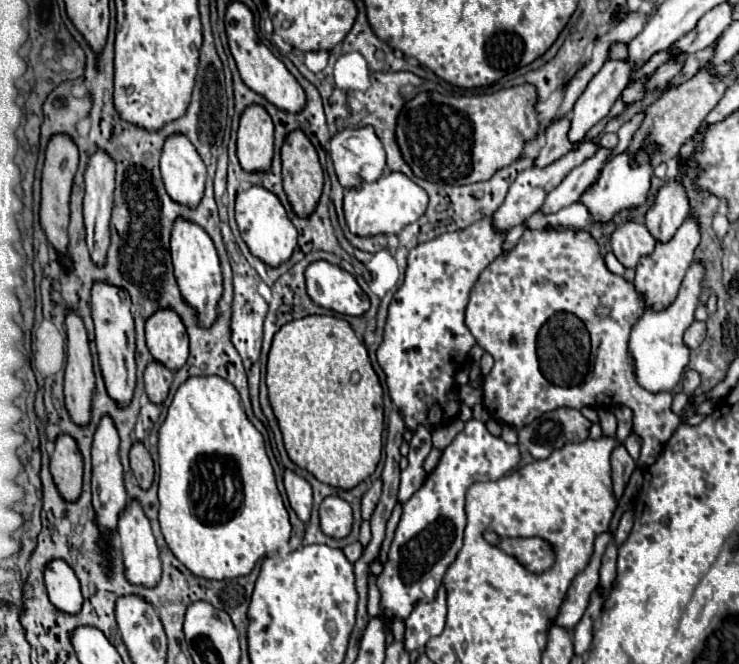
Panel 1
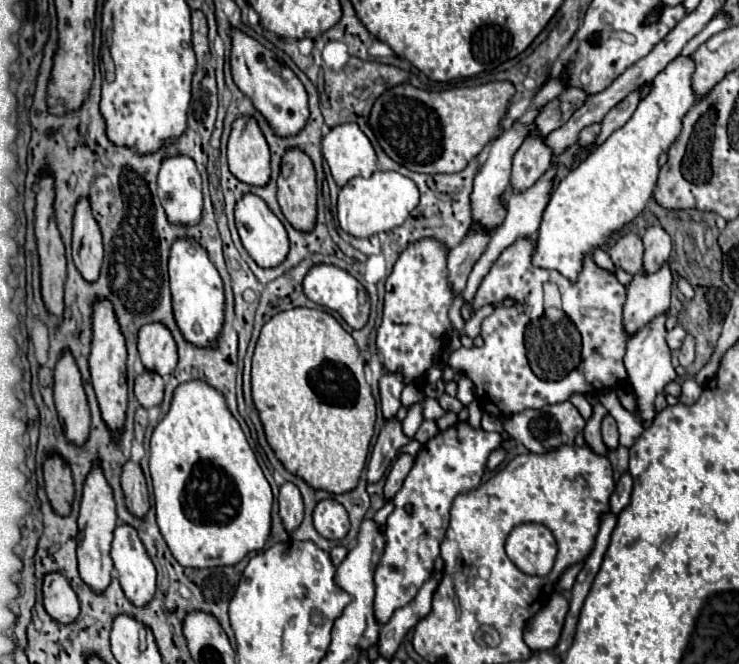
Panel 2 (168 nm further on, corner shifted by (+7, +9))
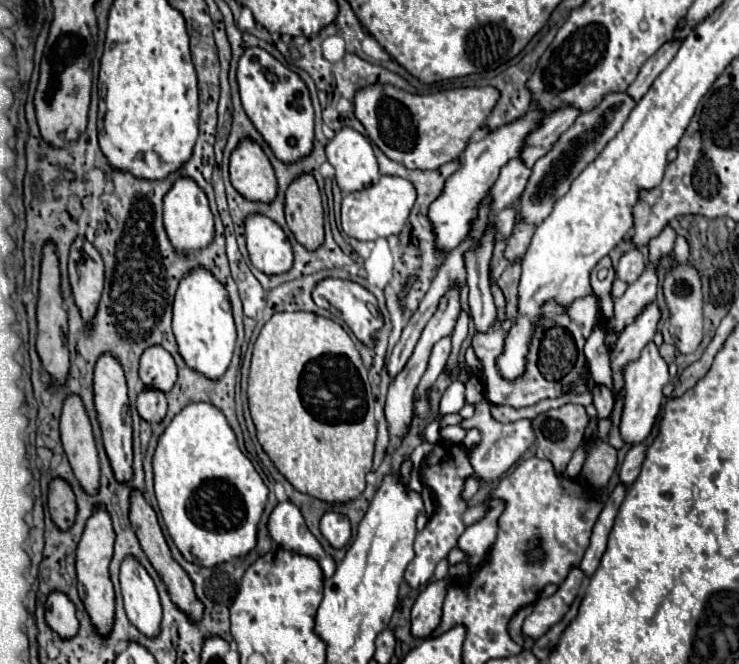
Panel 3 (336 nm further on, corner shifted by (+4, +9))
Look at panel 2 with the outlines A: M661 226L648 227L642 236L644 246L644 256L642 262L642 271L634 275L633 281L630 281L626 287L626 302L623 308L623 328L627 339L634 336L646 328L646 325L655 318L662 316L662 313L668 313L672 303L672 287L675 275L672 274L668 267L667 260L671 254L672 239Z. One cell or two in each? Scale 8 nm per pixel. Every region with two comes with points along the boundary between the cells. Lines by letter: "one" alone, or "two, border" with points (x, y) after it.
A: two, border (666, 264), (663, 264), (653, 272), (641, 271)

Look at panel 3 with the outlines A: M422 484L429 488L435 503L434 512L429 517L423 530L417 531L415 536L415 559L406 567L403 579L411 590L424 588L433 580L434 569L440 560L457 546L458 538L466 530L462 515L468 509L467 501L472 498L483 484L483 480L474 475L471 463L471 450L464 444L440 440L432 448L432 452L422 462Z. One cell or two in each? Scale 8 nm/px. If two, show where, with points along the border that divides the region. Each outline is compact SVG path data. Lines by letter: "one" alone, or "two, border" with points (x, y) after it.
A: two, border (473, 475), (466, 480), (463, 486), (462, 494), (467, 500)

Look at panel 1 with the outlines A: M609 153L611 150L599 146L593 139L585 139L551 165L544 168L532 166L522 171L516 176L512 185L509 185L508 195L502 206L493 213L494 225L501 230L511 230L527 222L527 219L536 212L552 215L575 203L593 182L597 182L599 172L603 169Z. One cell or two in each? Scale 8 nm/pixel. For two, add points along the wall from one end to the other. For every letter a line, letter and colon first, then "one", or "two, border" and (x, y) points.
A: two, border (598, 145), (591, 156), (578, 164), (543, 199), (539, 211)

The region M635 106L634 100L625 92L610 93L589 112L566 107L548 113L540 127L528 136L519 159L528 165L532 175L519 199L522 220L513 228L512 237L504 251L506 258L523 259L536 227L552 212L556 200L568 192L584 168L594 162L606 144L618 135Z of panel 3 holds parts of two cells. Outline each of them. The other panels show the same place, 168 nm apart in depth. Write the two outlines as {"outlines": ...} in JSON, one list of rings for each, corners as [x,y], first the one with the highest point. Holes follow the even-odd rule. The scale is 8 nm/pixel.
{"outlines":[[[[625,92],[608,94],[594,109],[582,112],[571,128],[564,132],[564,135],[560,136],[556,144],[552,146],[552,151],[535,162],[527,188],[519,199],[522,220],[513,228],[512,237],[504,251],[506,258],[523,259],[536,227],[552,212],[556,200],[568,192],[570,185],[584,168],[594,162],[606,144],[618,135],[635,106],[634,100]]],[[[575,107],[559,108],[548,113],[540,127],[525,140],[519,159],[532,169],[539,158],[547,156],[548,152],[552,151],[552,146],[571,128],[580,114],[582,110]]]]}

